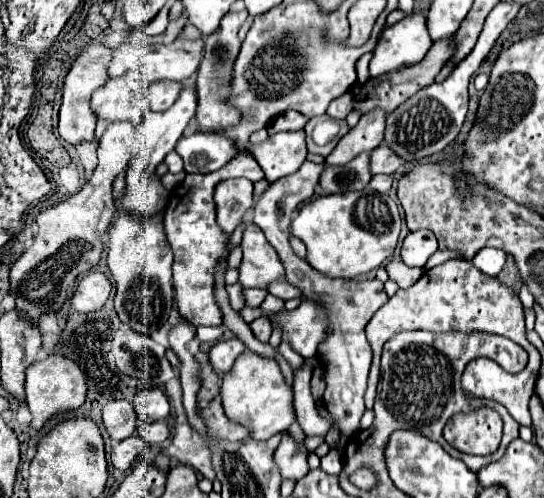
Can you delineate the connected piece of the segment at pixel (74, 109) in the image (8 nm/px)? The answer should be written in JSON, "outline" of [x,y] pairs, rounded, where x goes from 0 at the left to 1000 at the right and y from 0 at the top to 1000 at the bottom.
{"outline":[[[165,88],[147,104],[147,112],[136,120],[121,165],[114,181],[114,213],[110,213],[110,245],[107,245],[107,265],[110,277],[121,281],[132,293],[143,293],[151,285],[169,285],[173,281],[173,257],[176,257],[176,233],[165,221],[165,193],[176,177],[195,169],[199,161],[199,129],[206,120],[206,100],[188,92],[188,88]]]}

